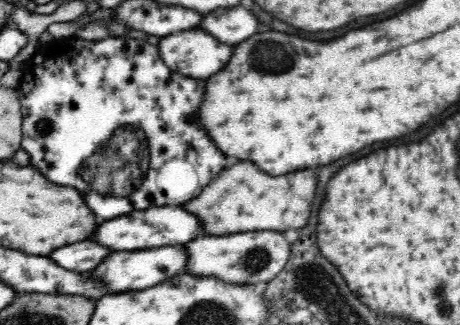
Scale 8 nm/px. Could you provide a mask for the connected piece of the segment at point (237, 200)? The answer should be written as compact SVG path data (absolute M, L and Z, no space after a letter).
M237 161L223 169L195 199L187 201L187 209L199 215L207 231L213 235L245 233L245 231L287 231L305 227L311 217L319 173L317 169L301 169L287 175L269 175L251 161Z

